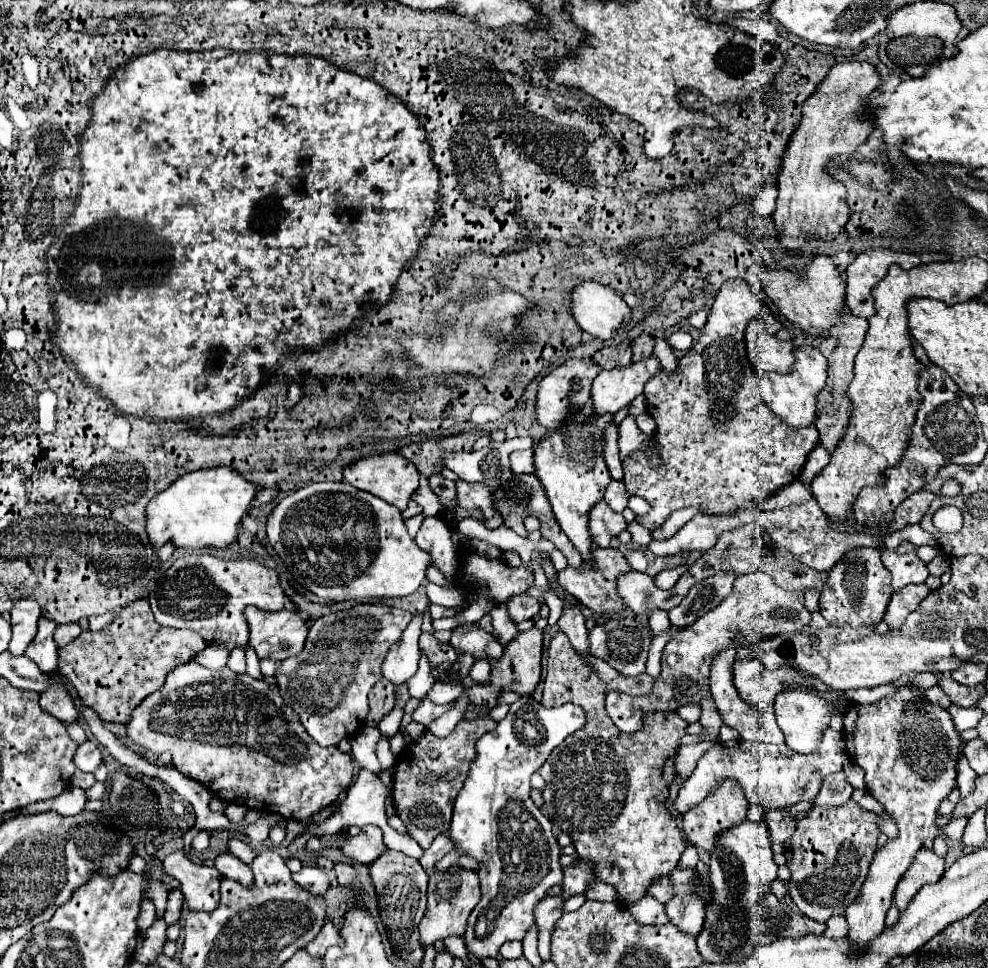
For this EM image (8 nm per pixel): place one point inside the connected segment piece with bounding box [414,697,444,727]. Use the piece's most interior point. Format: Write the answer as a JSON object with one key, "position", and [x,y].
{"position":[426,713]}

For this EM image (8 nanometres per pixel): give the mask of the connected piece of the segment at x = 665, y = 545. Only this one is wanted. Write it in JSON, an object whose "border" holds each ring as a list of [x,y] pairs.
{"border":[[[694,515],[678,533],[664,541],[652,541],[648,549],[654,555],[678,555],[688,551],[708,551],[714,547],[716,535],[740,527],[740,515]]]}

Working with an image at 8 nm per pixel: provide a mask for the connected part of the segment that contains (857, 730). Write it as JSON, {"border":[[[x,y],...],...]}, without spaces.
{"border":[[[902,687],[894,695],[888,695],[886,699],[878,701],[876,705],[858,705],[852,703],[844,715],[844,737],[846,737],[846,749],[848,755],[866,771],[866,787],[868,791],[884,805],[886,813],[892,815],[896,821],[900,835],[896,841],[888,841],[884,847],[880,847],[874,855],[874,861],[870,865],[870,873],[860,889],[860,895],[850,907],[846,907],[846,921],[848,921],[848,939],[854,947],[854,951],[862,951],[872,939],[876,939],[884,931],[884,917],[892,905],[894,887],[904,875],[904,871],[910,867],[914,855],[924,845],[930,845],[934,837],[940,833],[938,827],[934,827],[934,819],[938,815],[938,805],[956,785],[956,761],[960,757],[960,743],[962,737],[954,729],[954,723],[946,709],[930,705],[930,701],[924,697],[922,689],[916,687]]]}

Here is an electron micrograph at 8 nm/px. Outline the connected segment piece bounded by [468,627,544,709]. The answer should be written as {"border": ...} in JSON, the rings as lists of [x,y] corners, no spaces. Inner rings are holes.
{"border":[[[532,627],[528,631],[522,631],[508,647],[504,649],[504,655],[500,659],[490,659],[492,673],[486,685],[474,685],[468,689],[470,703],[474,705],[486,705],[488,709],[494,709],[498,703],[498,697],[502,691],[514,691],[518,695],[532,695],[538,681],[540,681],[540,659],[542,659],[542,631]]]}

